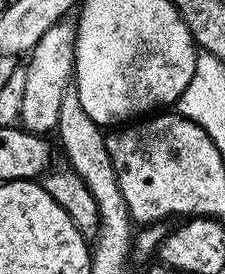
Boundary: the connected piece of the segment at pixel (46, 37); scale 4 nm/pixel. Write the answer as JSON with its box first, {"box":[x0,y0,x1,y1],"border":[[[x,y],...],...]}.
{"box":[19,20,76,136],"border":[[[65,20],[54,24],[34,44],[34,48],[26,55],[26,89],[23,90],[20,108],[19,125],[31,134],[48,136],[58,124],[58,108],[62,106],[62,96],[70,88],[76,68],[76,22]]]}

